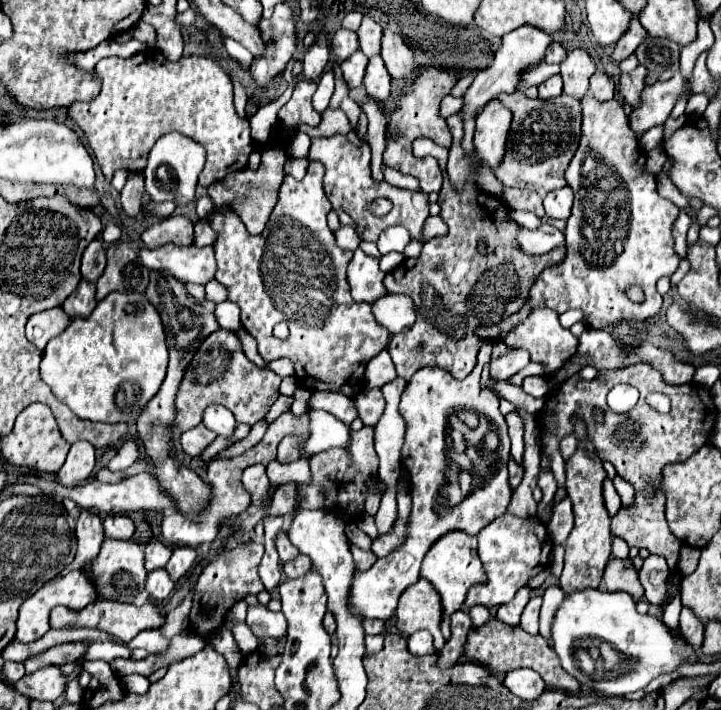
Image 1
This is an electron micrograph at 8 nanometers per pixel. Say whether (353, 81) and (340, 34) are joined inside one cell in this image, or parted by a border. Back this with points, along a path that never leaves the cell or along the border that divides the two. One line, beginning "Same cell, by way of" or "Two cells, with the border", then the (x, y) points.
Two cells, with the border (339, 63), (345, 61), (345, 59), (348, 59), (353, 53), (355, 53), (355, 51), (358, 50)

